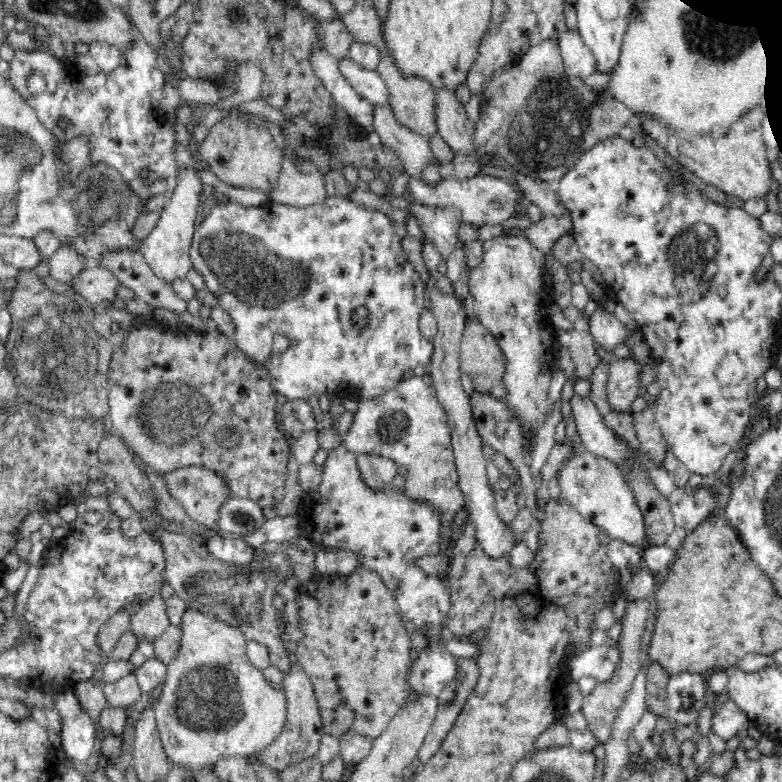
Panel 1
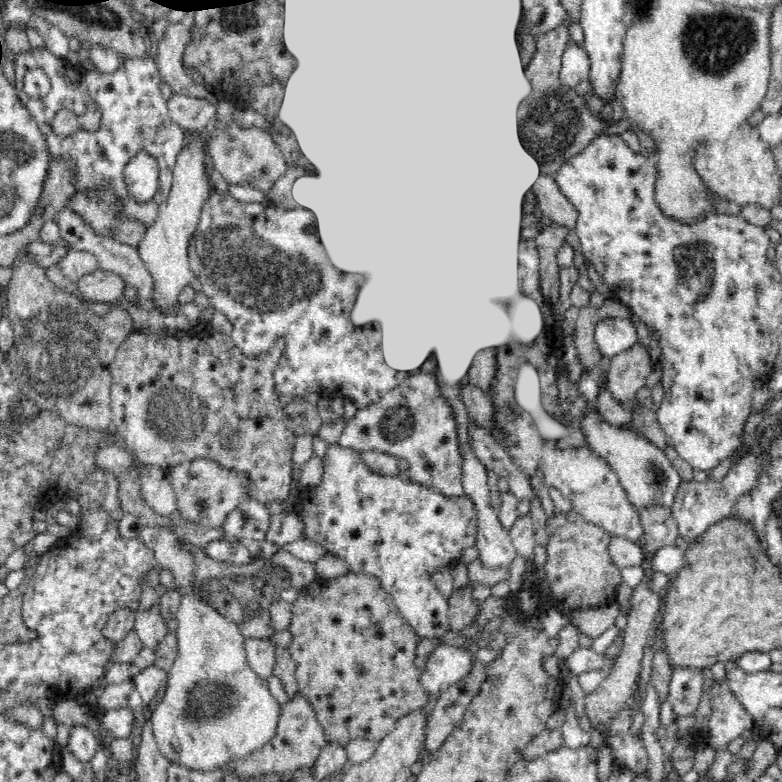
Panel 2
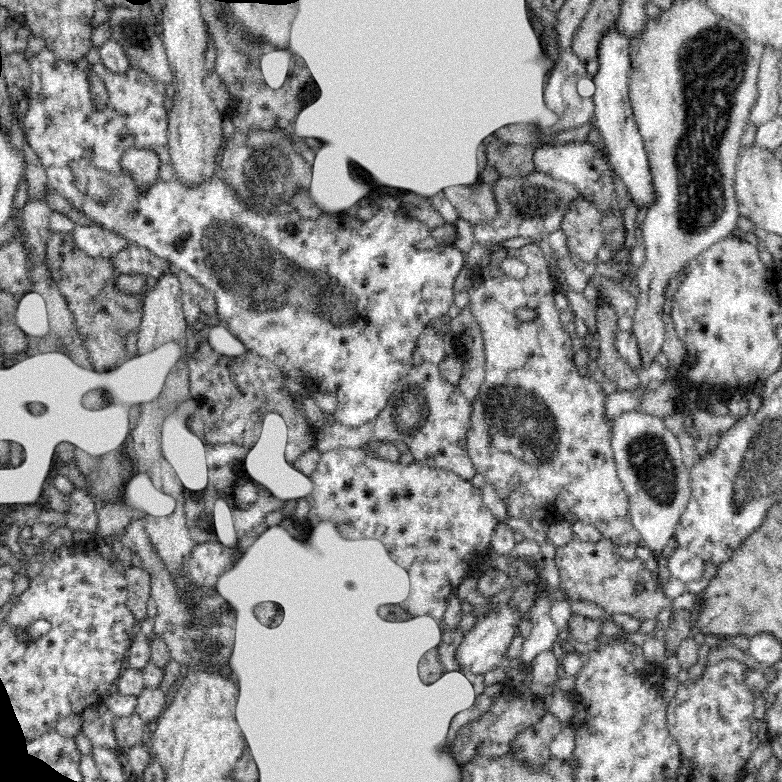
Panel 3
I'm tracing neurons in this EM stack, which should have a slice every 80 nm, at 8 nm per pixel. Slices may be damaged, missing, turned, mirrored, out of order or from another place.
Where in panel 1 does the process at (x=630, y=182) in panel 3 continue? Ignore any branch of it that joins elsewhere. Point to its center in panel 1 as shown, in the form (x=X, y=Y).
(x=603, y=13)

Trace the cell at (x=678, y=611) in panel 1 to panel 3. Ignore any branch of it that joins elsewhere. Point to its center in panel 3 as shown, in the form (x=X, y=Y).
(x=778, y=583)

